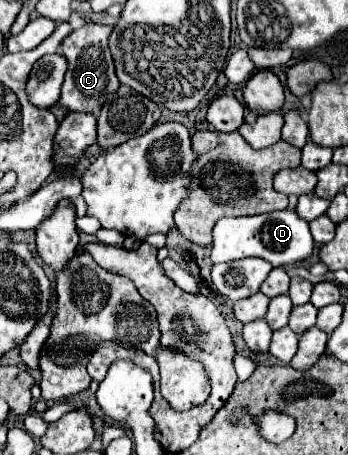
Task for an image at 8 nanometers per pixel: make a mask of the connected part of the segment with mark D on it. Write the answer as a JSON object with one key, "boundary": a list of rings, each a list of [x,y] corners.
{"boundary":[[[278,210],[272,214],[260,214],[260,216],[244,216],[244,218],[222,218],[216,222],[212,230],[214,242],[212,242],[212,264],[230,262],[236,258],[264,258],[272,266],[286,266],[292,262],[302,262],[310,258],[314,240],[308,228],[308,222],[298,216],[296,210]]]}

